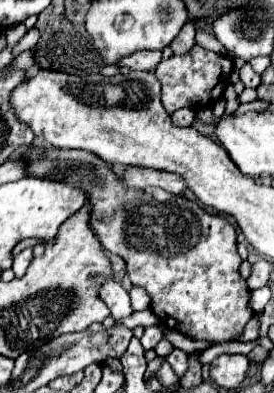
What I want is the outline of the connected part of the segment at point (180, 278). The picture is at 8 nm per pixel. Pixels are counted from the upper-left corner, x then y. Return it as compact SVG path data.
M30 147L26 151L28 175L52 177L68 181L74 187L86 191L92 205L92 229L98 235L102 247L120 255L126 261L128 277L132 285L148 291L152 303L150 309L162 321L164 327L178 331L190 339L226 343L242 335L244 325L254 311L250 309L250 289L240 275L240 255L236 251L236 229L222 217L206 213L196 201L188 201L184 195L172 195L164 189L136 191L120 183L118 175L100 157L80 149L54 149L54 147Z

